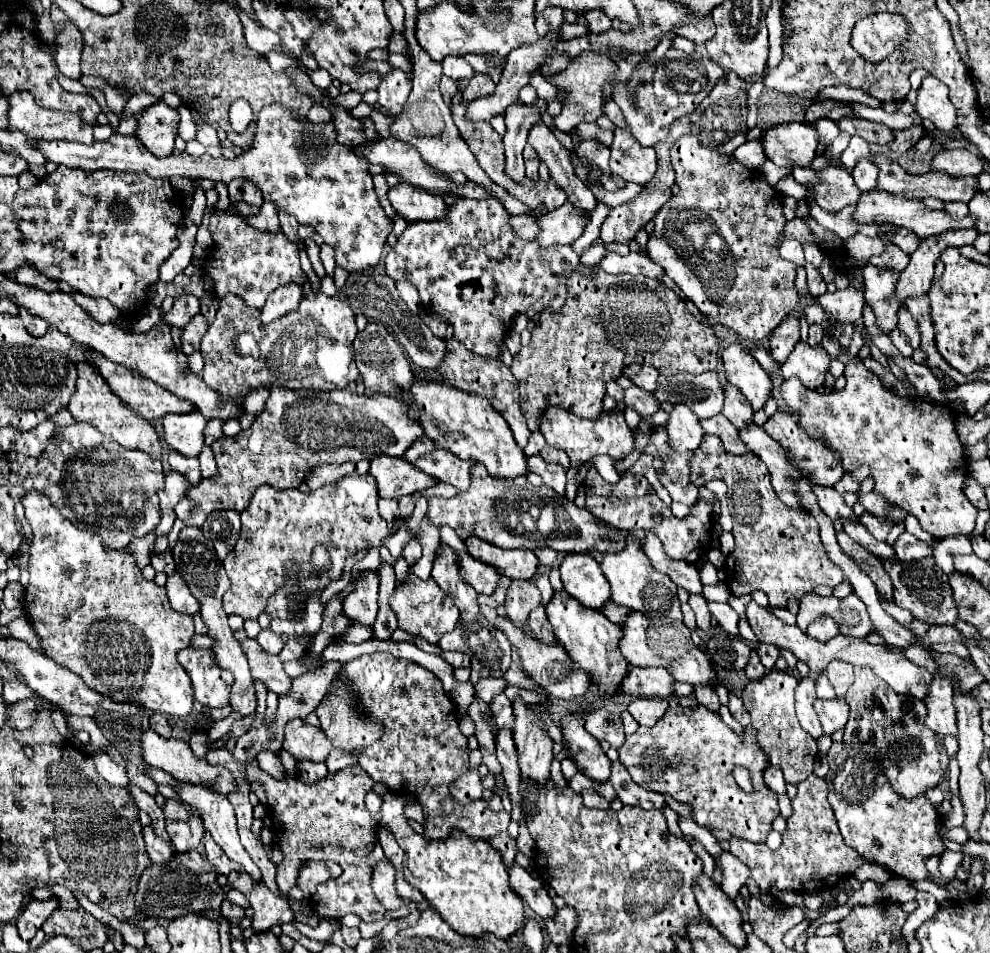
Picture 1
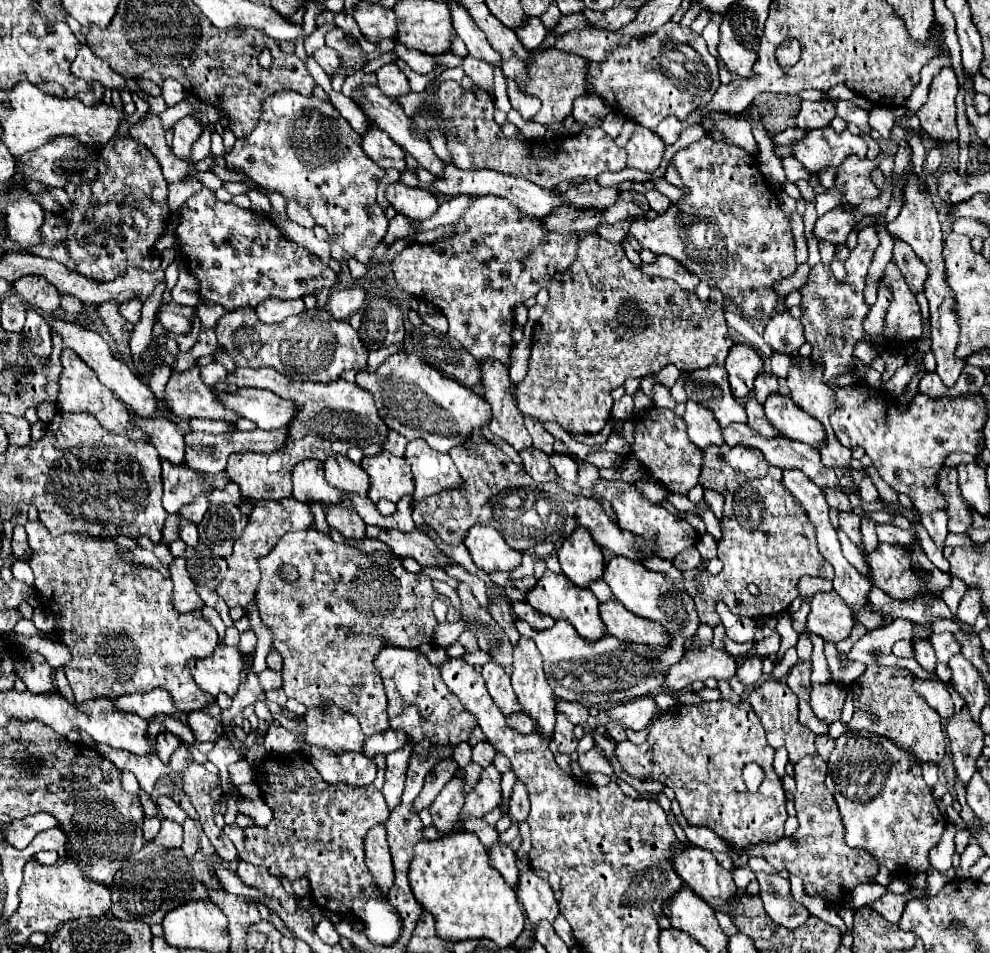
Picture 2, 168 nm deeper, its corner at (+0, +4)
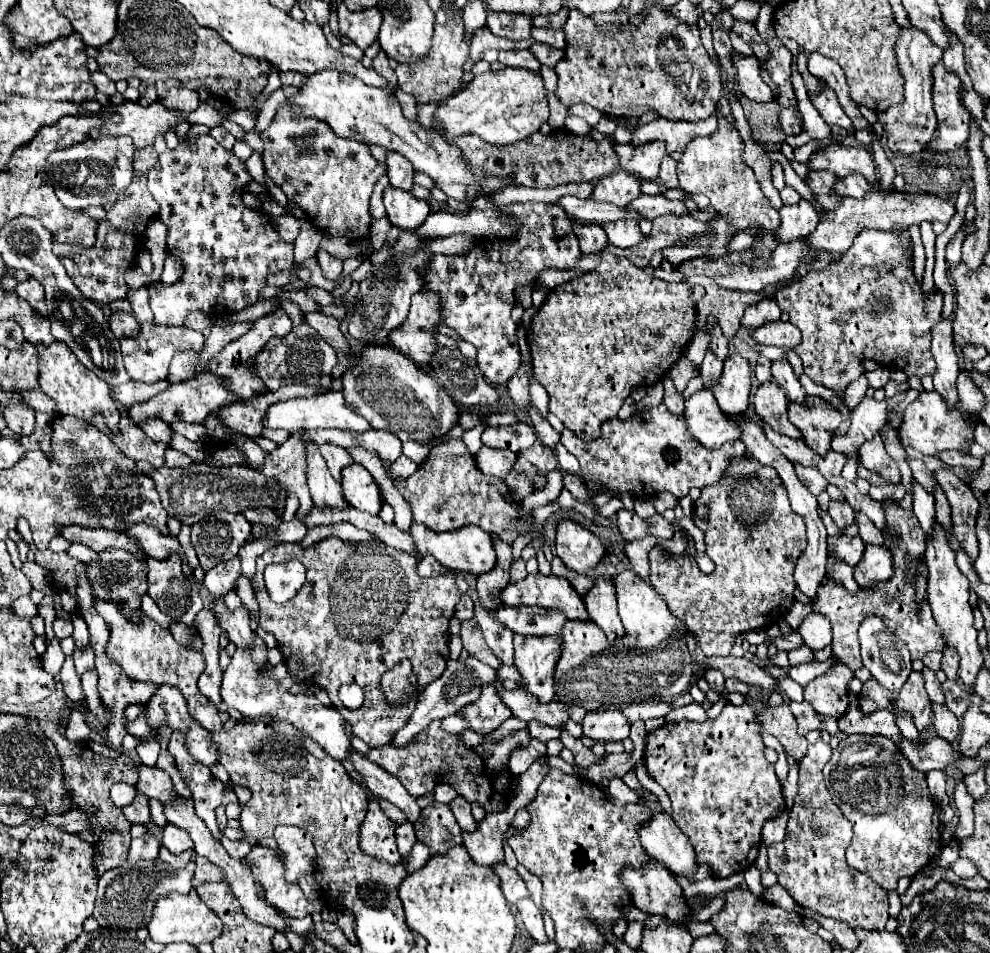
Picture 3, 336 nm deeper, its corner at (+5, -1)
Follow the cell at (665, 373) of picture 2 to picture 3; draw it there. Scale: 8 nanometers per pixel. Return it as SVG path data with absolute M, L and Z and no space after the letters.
M680 358L680 360L670 368L670 372L668 372L668 376L674 380L674 386L676 386L678 392L684 392L688 380L696 378L698 374L700 374L698 366L696 366L694 362L690 362L688 358Z

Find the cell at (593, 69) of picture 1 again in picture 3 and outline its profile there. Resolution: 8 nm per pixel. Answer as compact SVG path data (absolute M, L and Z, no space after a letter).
M504 68L500 74L492 74L492 72L480 74L480 76L474 76L474 80L466 88L462 88L462 92L444 100L438 106L438 110L434 112L434 120L444 130L446 140L454 140L456 136L462 136L462 134L476 134L496 146L512 144L512 142L528 138L532 132L536 132L540 128L542 122L548 122L546 88L544 88L544 82L538 74L532 74L522 68Z

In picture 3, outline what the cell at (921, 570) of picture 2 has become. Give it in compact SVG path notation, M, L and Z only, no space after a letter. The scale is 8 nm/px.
M866 544L860 564L854 568L854 578L862 588L872 588L880 580L892 578L892 554L886 546Z

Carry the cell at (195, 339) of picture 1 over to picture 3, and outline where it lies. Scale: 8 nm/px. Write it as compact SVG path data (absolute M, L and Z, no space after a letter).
M118 312L118 314L112 314L108 318L108 326L110 330L114 332L116 338L122 338L122 336L136 336L140 332L140 326L134 318L134 314L126 314L126 312Z

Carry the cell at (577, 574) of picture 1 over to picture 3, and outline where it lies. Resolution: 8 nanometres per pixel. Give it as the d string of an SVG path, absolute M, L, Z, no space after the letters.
M560 520L556 530L556 552L568 570L592 574L604 556L602 540L572 520Z

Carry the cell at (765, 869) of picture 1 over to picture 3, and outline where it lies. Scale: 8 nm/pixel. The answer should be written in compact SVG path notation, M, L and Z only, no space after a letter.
M818 740L808 746L808 754L800 760L800 786L794 798L794 806L790 808L790 820L786 828L786 840L780 844L768 846L768 866L778 876L778 882L788 890L788 894L806 908L812 908L824 916L844 920L852 928L860 926L866 930L882 930L888 922L888 896L886 892L866 874L854 870L846 862L846 848L852 840L852 824L844 818L840 808L834 804L830 792L826 790L822 768L830 760L832 748L828 742Z

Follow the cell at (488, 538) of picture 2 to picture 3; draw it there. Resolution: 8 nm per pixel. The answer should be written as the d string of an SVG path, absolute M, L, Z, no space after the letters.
M412 522L408 534L412 536L416 552L420 556L434 554L436 560L448 570L484 574L484 572L490 572L496 566L496 552L494 552L494 546L492 546L492 536L488 536L488 532L480 532L480 528L464 526L464 528L456 528L452 532L432 532L430 528Z

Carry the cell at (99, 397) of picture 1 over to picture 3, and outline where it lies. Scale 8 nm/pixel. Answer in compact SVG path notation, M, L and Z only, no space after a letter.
M38 342L36 350L38 350L38 360L40 360L40 376L38 376L40 390L56 402L58 414L68 414L68 416L76 416L82 420L90 420L94 412L102 412L108 428L112 432L118 432L120 412L116 408L116 402L110 396L108 384L104 384L104 380L88 372L88 368L80 364L80 360L74 356L74 352L64 342L52 342L48 346Z

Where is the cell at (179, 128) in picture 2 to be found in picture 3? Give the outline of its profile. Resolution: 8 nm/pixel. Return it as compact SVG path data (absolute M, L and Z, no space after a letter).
M210 134L198 136L198 150L190 152L184 142L176 150L166 150L158 156L158 170L148 172L148 190L160 206L160 216L168 228L168 250L184 262L184 274L176 284L152 282L150 284L150 306L156 316L156 324L184 326L186 318L200 310L206 314L240 312L244 306L252 306L258 292L264 288L268 274L290 268L294 264L292 246L282 242L276 228L268 224L262 212L250 210L242 202L244 188L252 182L246 164L230 150L224 150Z

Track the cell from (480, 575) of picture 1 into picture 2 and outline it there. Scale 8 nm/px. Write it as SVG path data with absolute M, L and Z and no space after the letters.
M367 525L365 531L367 537L377 537L381 541L385 541L397 555L403 557L411 557L415 559L421 567L439 567L439 569L447 569L449 565L457 565L455 559L451 559L449 555L445 555L435 543L433 539L415 529L413 533L401 533L397 529L379 529Z

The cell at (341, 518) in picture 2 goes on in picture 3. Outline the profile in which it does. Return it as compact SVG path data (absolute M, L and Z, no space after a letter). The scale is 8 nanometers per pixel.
M314 442L306 444L308 448L308 486L312 500L318 508L348 508L342 498L342 486L328 476L326 460L320 456L320 450Z

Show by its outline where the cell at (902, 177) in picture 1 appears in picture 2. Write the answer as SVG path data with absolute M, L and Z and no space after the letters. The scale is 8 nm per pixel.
M851 155L839 165L835 185L843 189L847 203L859 205L863 199L877 199L881 195L879 187L875 187L871 177L871 171L877 167L879 167L877 159L875 161L857 159L857 155Z

